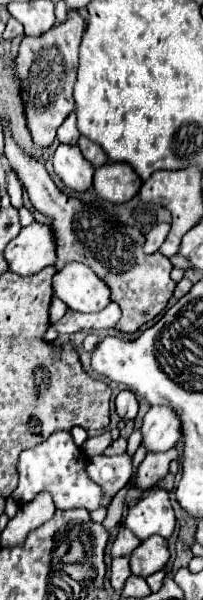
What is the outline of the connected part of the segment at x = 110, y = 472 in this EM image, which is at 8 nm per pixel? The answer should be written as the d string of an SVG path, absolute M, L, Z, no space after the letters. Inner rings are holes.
M91 456L87 474L103 488L103 502L101 506L109 506L115 494L129 482L133 468L131 468L131 456Z

